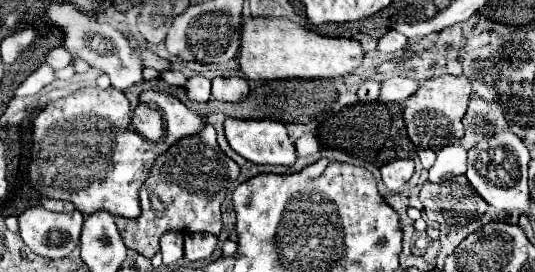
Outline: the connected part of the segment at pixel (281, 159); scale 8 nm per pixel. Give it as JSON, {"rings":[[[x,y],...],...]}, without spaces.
{"rings":[[[228,117],[224,129],[230,147],[252,163],[296,163],[296,147],[280,121],[240,121]]]}

